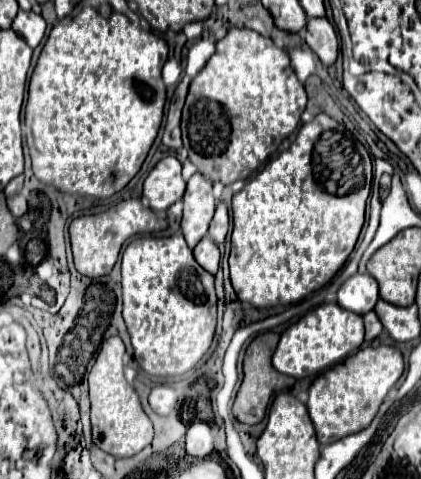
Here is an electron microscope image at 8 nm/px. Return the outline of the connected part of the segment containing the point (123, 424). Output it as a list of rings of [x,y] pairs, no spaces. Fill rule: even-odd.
[[[119,336],[103,340],[97,362],[89,374],[91,400],[91,436],[93,444],[115,458],[127,458],[141,452],[153,440],[153,426],[141,408],[135,388],[125,380],[125,344]]]

